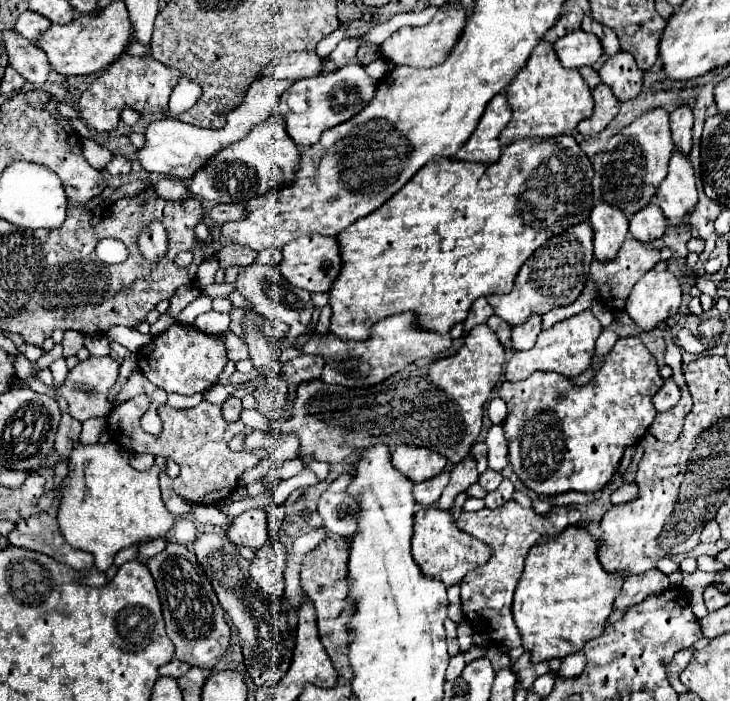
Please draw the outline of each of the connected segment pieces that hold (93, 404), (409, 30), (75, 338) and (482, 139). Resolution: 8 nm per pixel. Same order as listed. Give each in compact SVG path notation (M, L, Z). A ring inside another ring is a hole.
M90 356L86 362L80 362L76 368L70 370L66 382L56 392L62 394L68 402L68 414L80 422L86 422L88 418L106 416L110 412L110 400L108 392L118 380L118 362L110 356Z
M458 4L452 10L440 10L426 26L404 26L396 30L384 44L382 44L382 56L396 62L396 64L406 64L412 68L430 68L438 66L450 56L450 50L454 50L458 38L462 36L466 24L466 10L462 10Z
M67 330L61 344L63 346L63 358L76 356L84 346L84 335L78 331Z
M498 92L490 100L484 116L480 118L478 128L474 130L470 140L454 154L454 158L466 162L482 162L482 164L498 162L502 154L498 136L504 130L504 126L510 122L510 118L512 118L512 108L506 100L506 94Z

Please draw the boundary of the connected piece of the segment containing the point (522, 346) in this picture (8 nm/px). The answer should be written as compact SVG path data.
M530 318L530 322L526 322L522 326L514 326L512 334L510 334L512 348L516 352L530 350L530 346L536 344L536 338L540 334L540 324L542 324L542 318Z

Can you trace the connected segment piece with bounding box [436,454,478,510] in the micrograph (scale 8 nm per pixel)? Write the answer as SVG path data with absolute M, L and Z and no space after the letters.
M468 454L462 462L458 462L452 470L450 470L450 482L444 488L436 508L442 510L450 510L454 506L454 500L460 492L466 492L468 486L478 482L478 470L476 470L476 460L472 454Z

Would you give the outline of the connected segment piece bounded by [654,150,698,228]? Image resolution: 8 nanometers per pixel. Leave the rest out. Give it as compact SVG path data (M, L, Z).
M674 150L672 158L670 158L668 176L662 182L662 186L658 190L658 198L654 198L654 202L662 208L664 216L676 228L684 224L684 218L698 204L692 164L688 158L682 158L682 154L678 154L678 150Z

